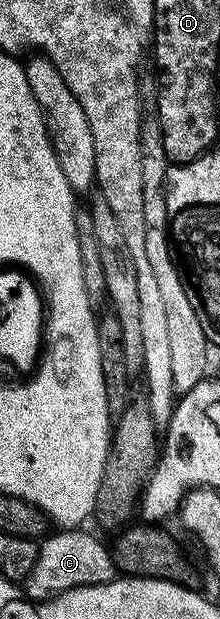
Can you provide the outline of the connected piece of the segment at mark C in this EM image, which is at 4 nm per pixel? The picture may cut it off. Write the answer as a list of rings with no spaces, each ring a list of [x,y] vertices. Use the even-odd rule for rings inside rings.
[[[57,530],[54,536],[46,535],[38,543],[35,566],[31,566],[31,574],[23,581],[23,591],[28,599],[34,602],[51,600],[67,590],[99,586],[115,579],[118,570],[106,541],[104,544],[91,533],[81,531],[85,530]]]

